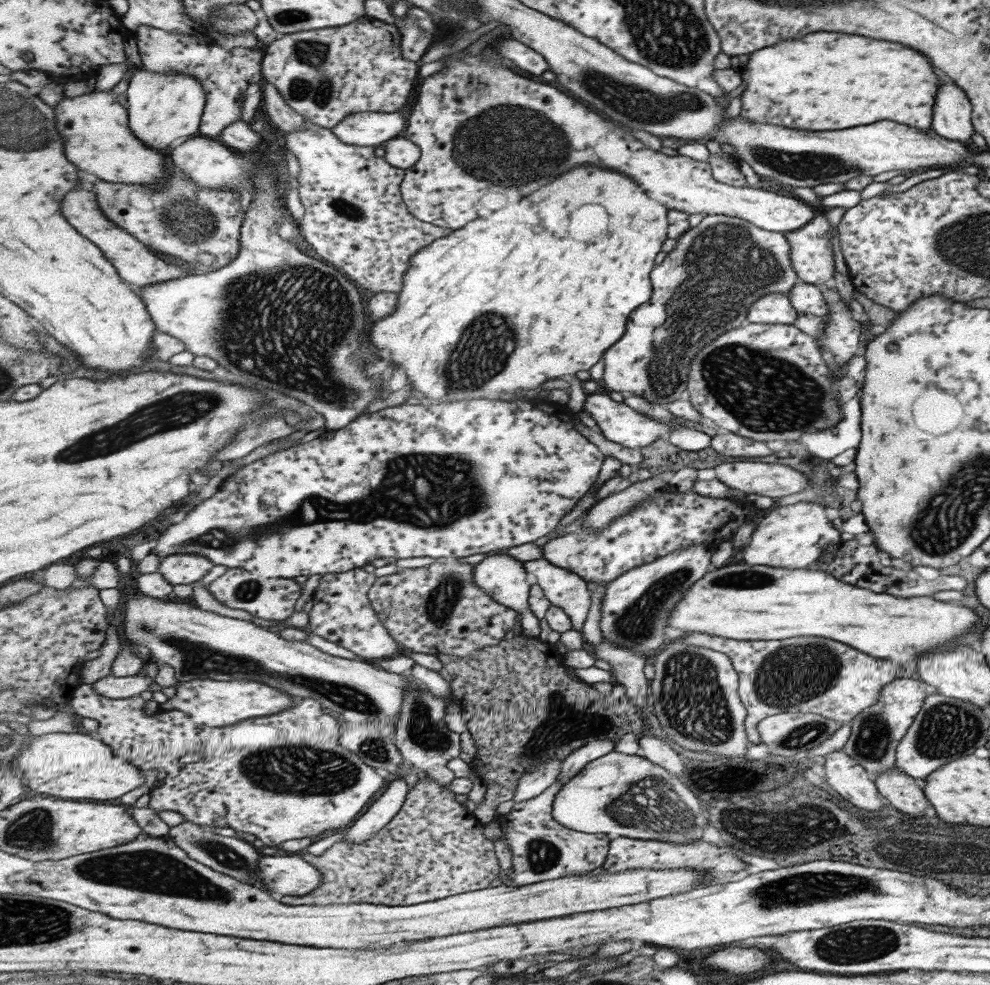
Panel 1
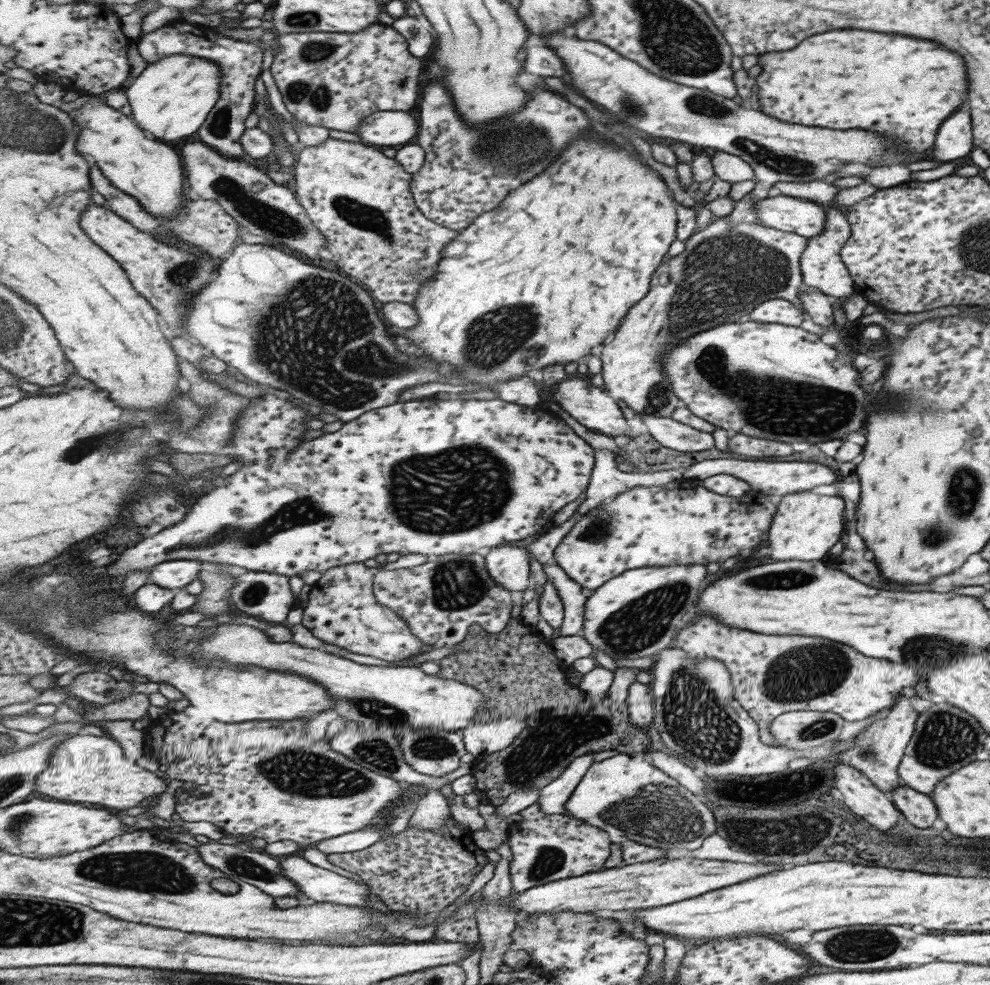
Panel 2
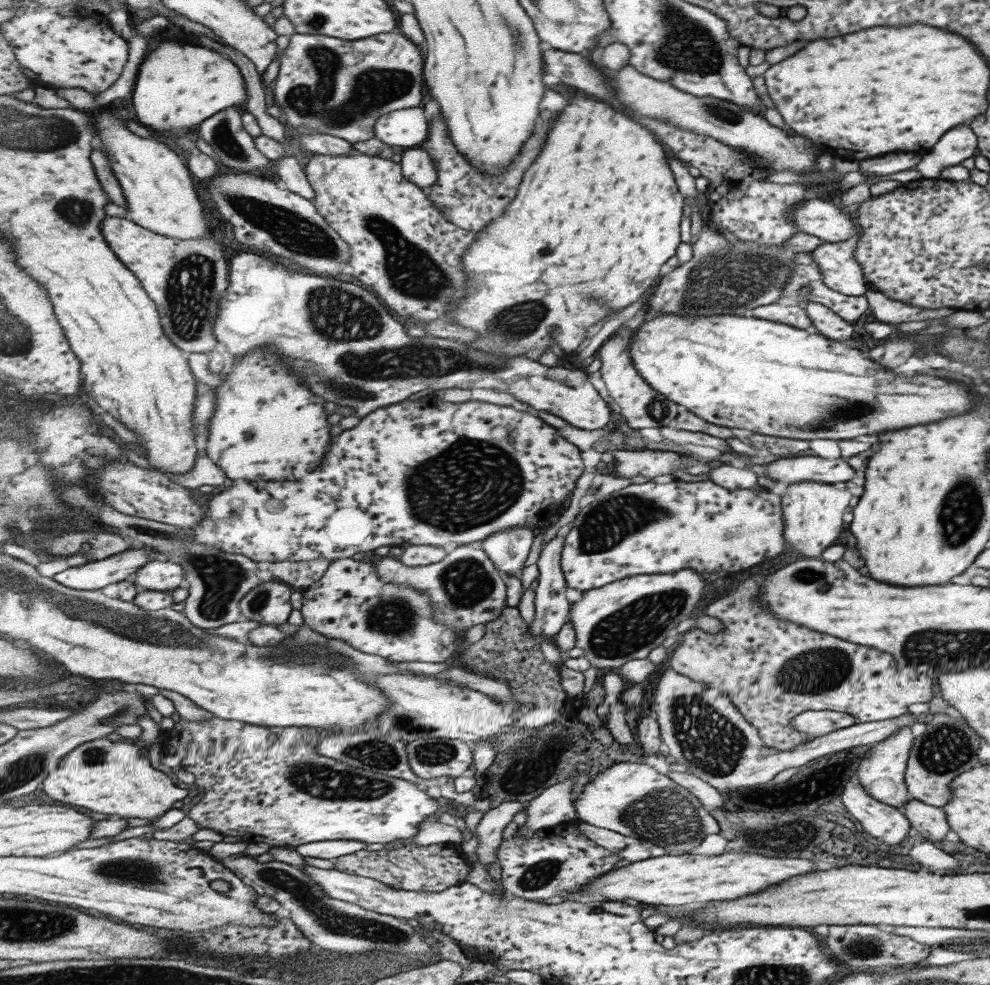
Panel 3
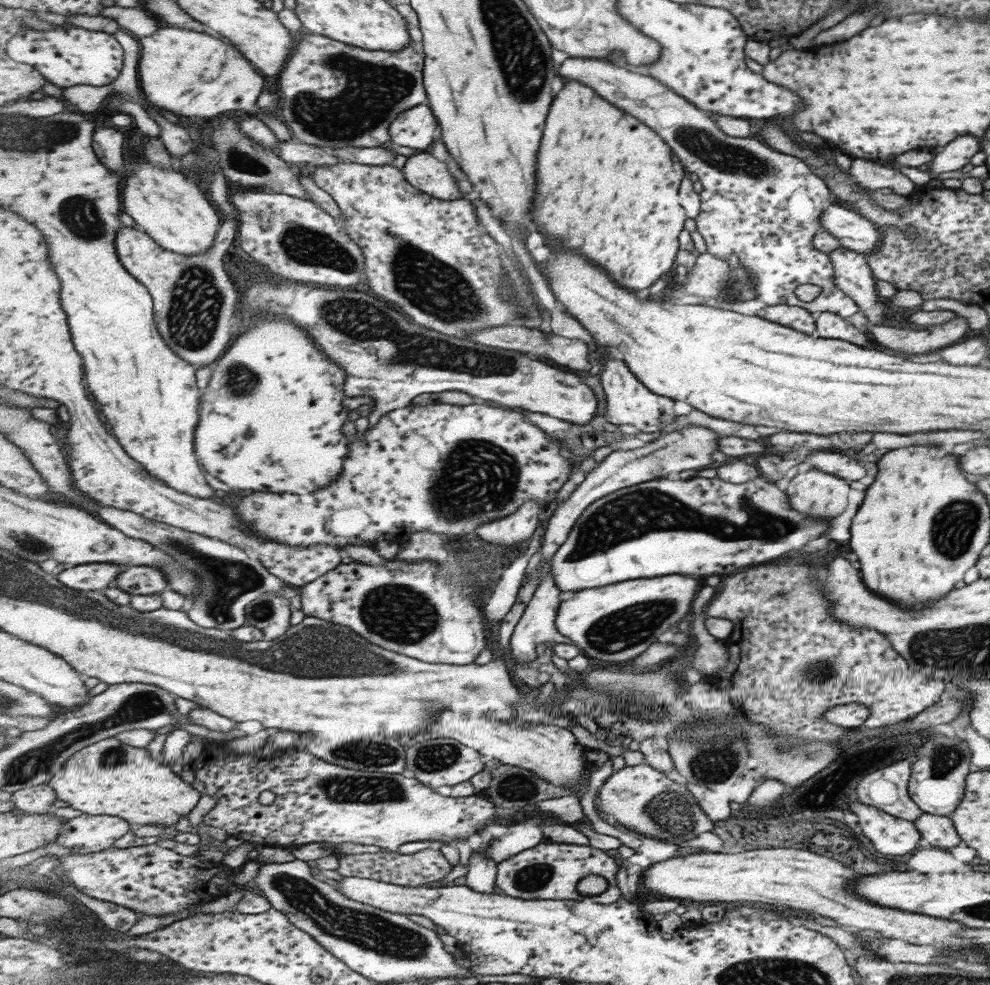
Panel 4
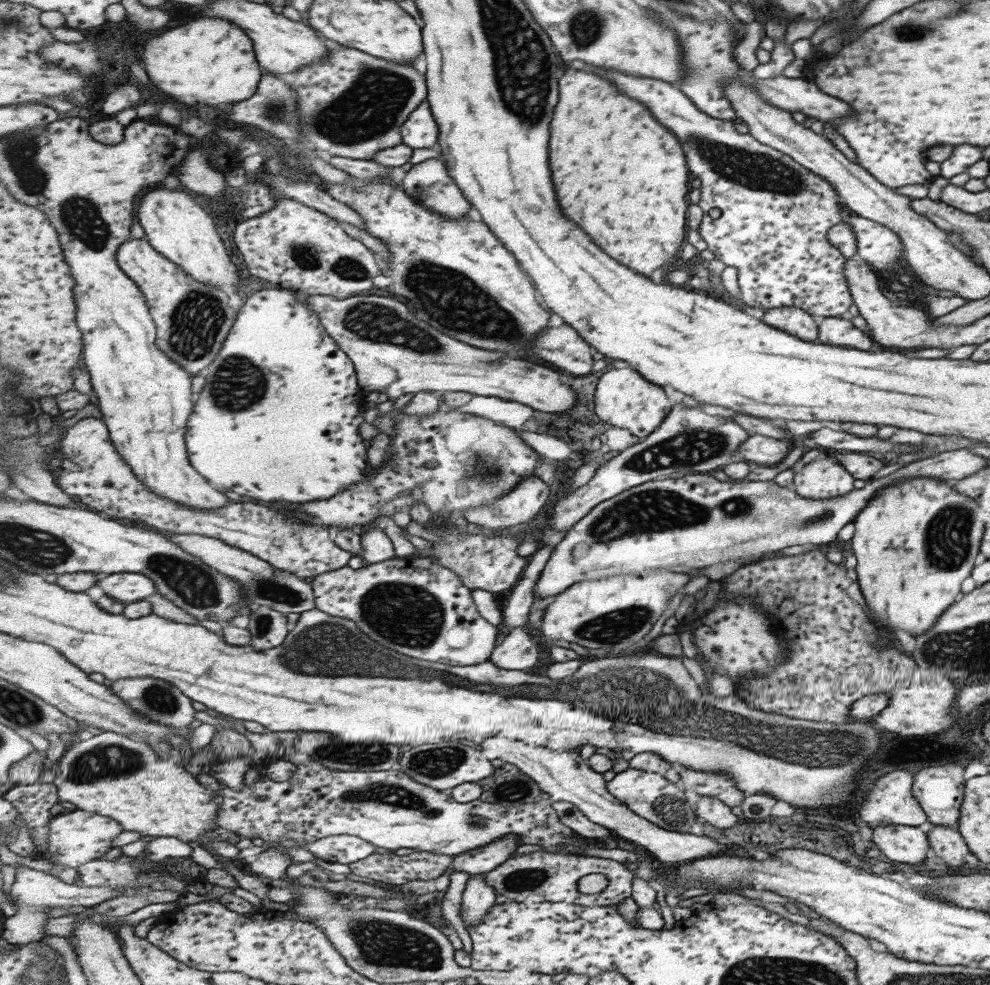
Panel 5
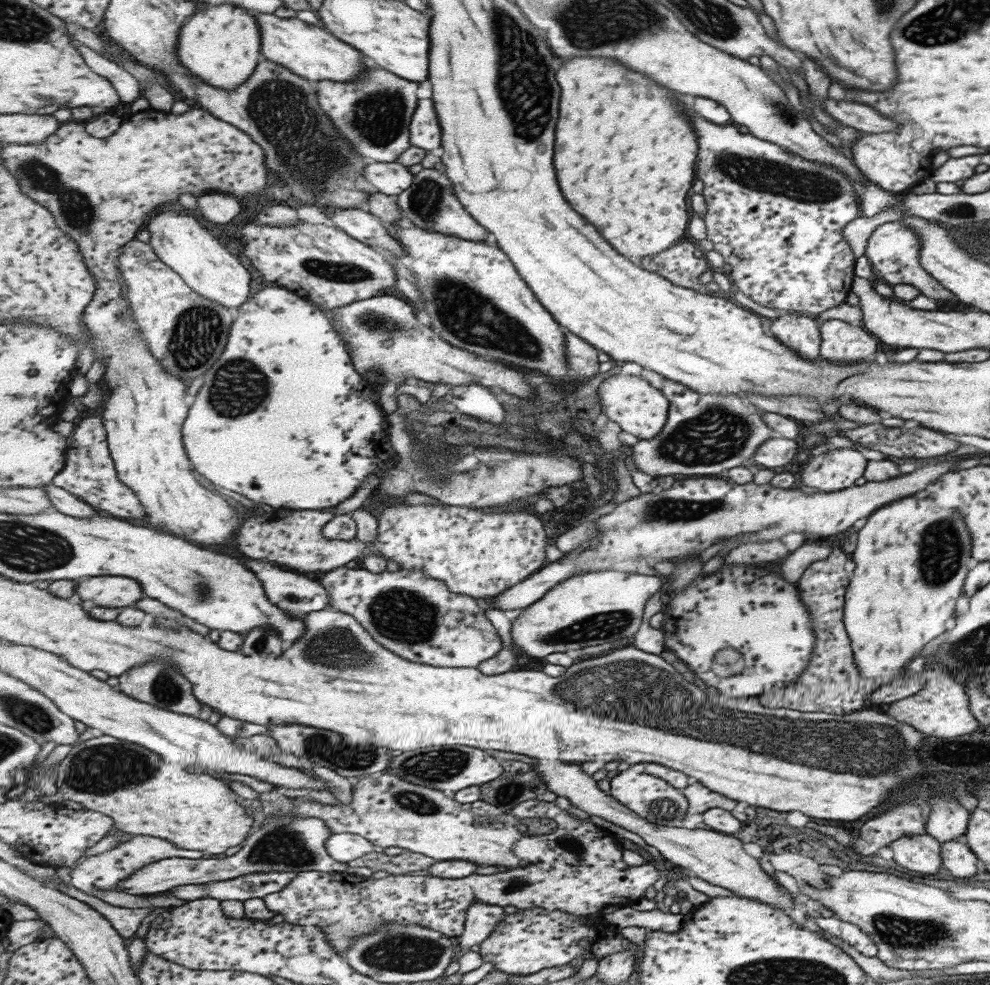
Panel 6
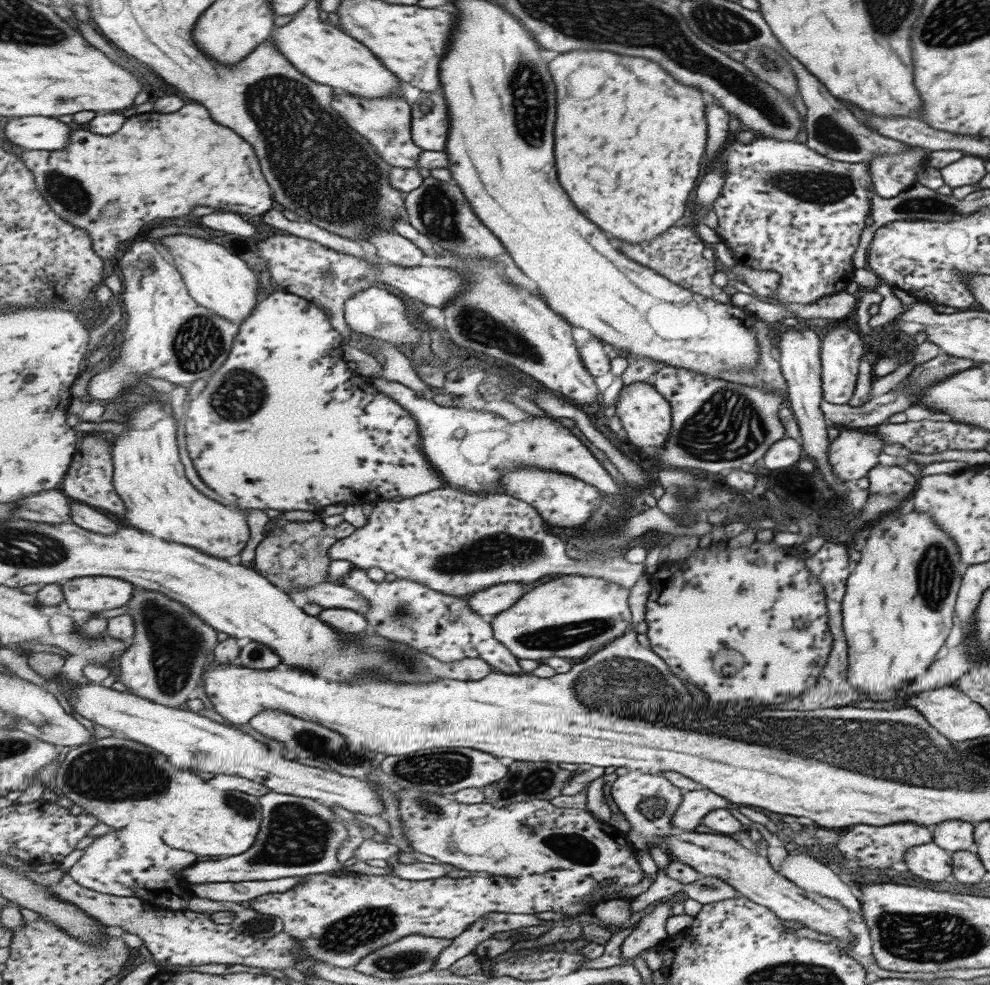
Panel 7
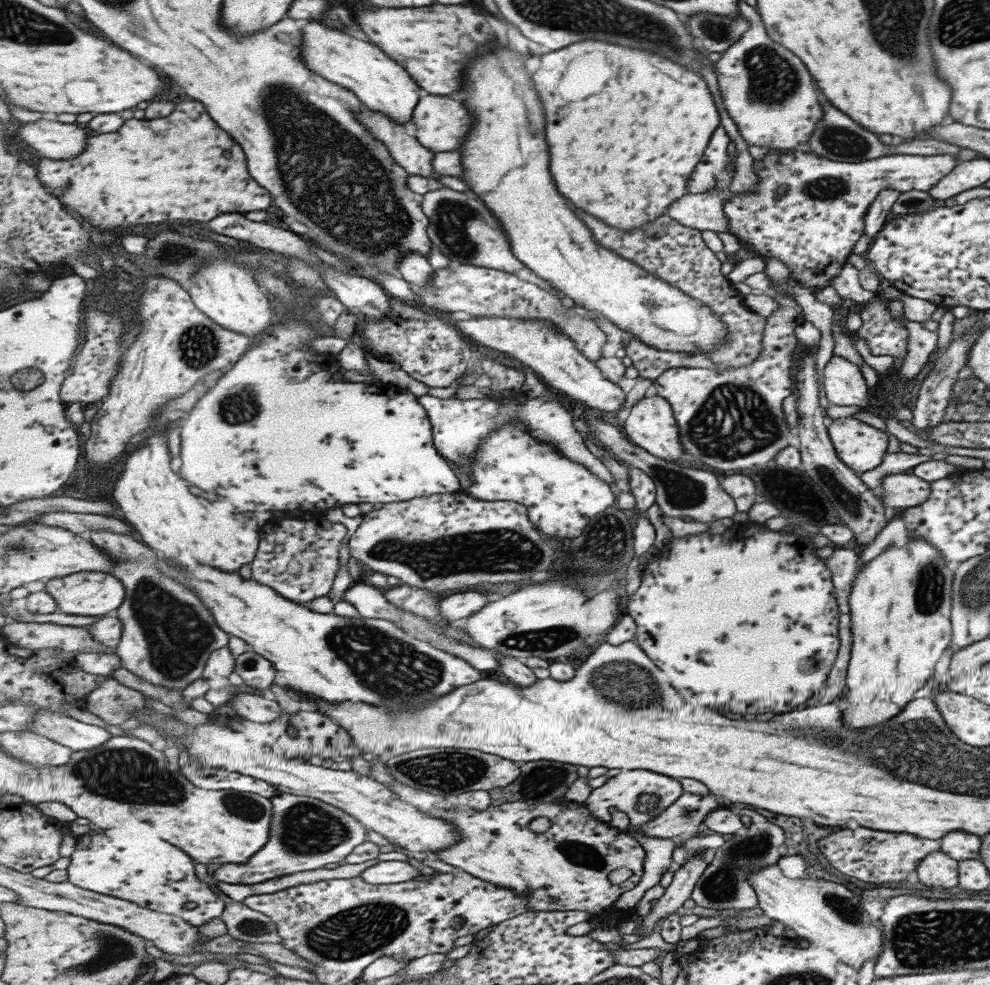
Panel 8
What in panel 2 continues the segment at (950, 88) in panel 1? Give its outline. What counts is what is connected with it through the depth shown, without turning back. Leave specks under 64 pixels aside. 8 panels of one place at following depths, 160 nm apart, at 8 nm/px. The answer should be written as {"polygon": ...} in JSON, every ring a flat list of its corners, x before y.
{"polygon":[[961,106,957,112,953,112,953,116,947,116,941,122,931,154,935,160,945,163,969,154,973,146,969,112]]}

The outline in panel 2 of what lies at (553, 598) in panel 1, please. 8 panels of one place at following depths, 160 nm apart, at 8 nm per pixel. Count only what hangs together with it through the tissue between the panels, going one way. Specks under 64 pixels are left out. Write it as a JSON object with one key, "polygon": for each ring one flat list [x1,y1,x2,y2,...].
{"polygon":[[547,563,544,572,548,579,553,581,556,588,560,591,561,601,565,606,564,623,557,629,557,635,579,635,582,633,585,622,585,605,587,596,583,594,583,585,575,582,573,578,565,573,558,565]]}

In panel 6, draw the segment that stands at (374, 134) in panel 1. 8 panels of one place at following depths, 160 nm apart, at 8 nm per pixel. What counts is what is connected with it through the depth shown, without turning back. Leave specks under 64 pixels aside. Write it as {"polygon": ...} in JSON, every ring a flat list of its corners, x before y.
{"polygon":[[420,100,413,115,412,124,410,127,410,140,412,146,418,146,423,150,435,150,442,146,441,142,441,122,436,111,434,100]]}

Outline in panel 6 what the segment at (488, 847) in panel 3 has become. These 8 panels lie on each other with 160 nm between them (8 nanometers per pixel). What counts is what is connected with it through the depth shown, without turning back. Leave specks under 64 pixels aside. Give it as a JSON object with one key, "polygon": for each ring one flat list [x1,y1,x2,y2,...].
{"polygon":[[481,901,470,904,464,933,458,938,460,949,455,949,453,961,471,950,473,946,481,946,482,942,496,930,505,915,503,907,496,904,485,904]]}

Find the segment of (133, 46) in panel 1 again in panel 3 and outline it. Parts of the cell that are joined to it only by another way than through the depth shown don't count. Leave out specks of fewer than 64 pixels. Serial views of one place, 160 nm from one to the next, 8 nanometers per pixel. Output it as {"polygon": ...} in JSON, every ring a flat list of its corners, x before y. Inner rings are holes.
{"polygon":[[193,40,167,41,146,52,138,67,132,99,139,120,155,130,200,126,227,107,245,107,249,99,245,76,231,58],[183,44,187,46,183,46]]}

